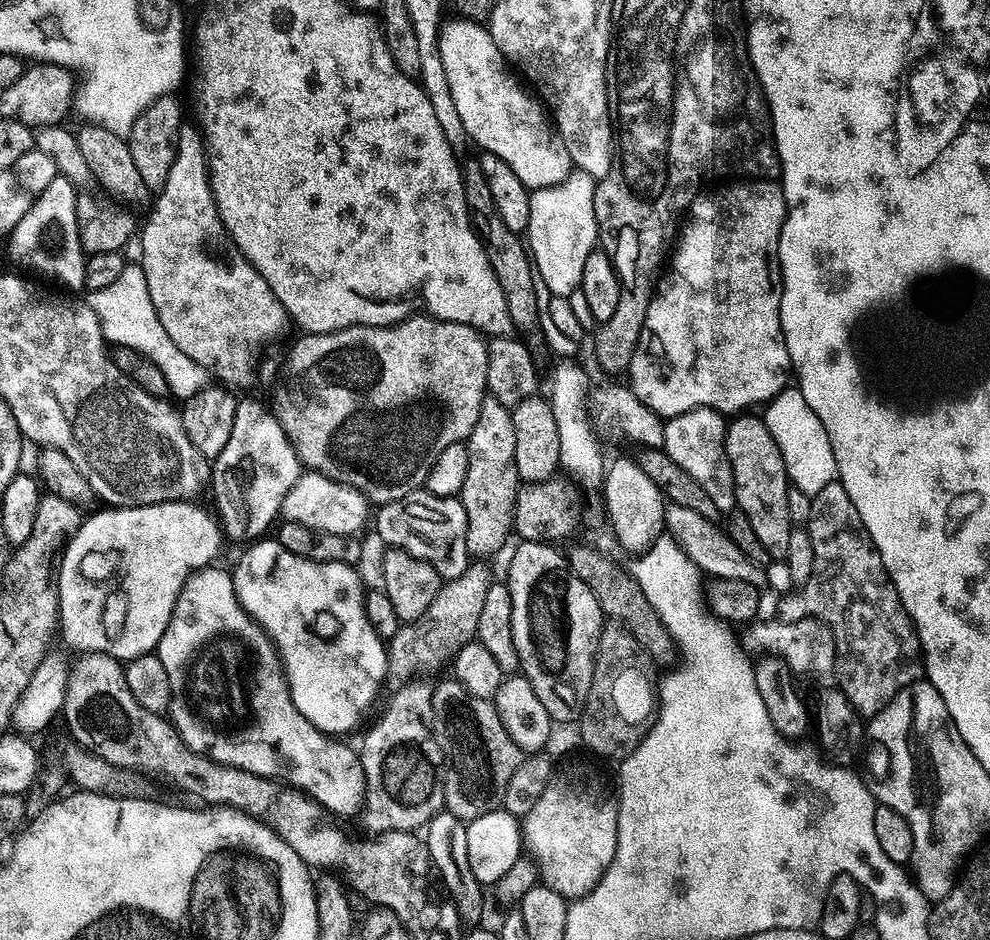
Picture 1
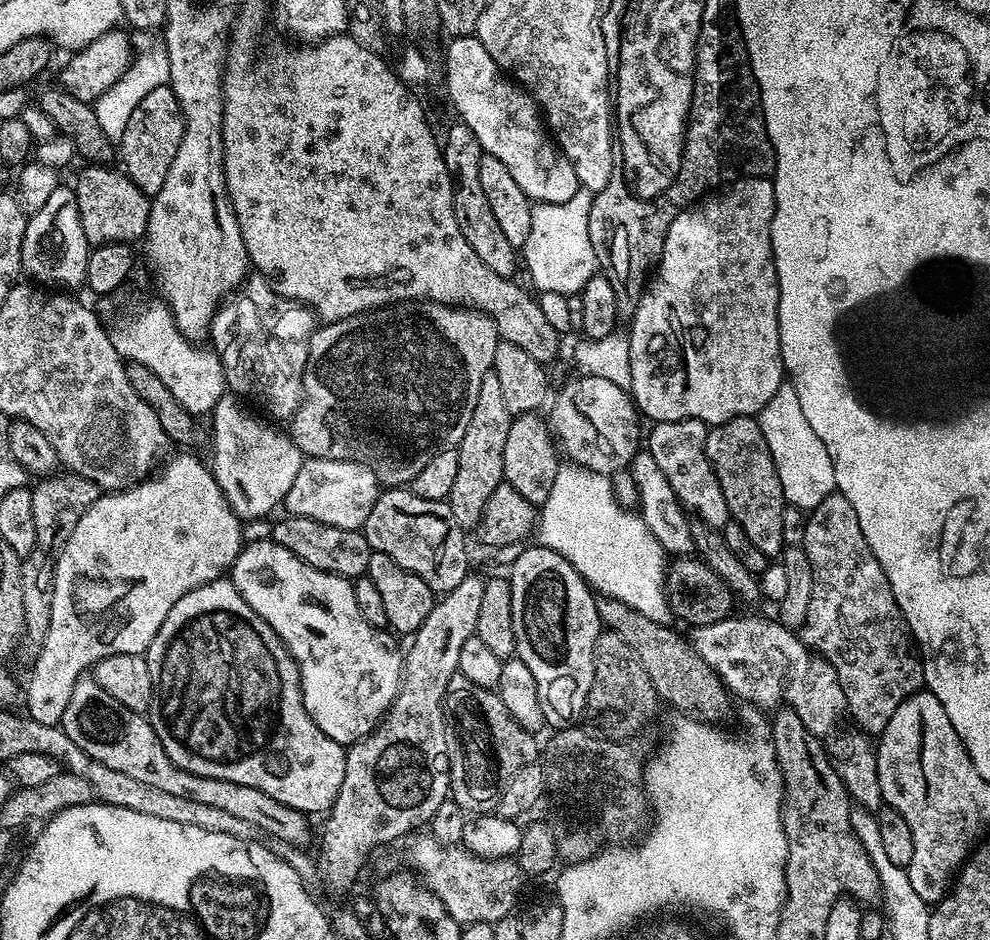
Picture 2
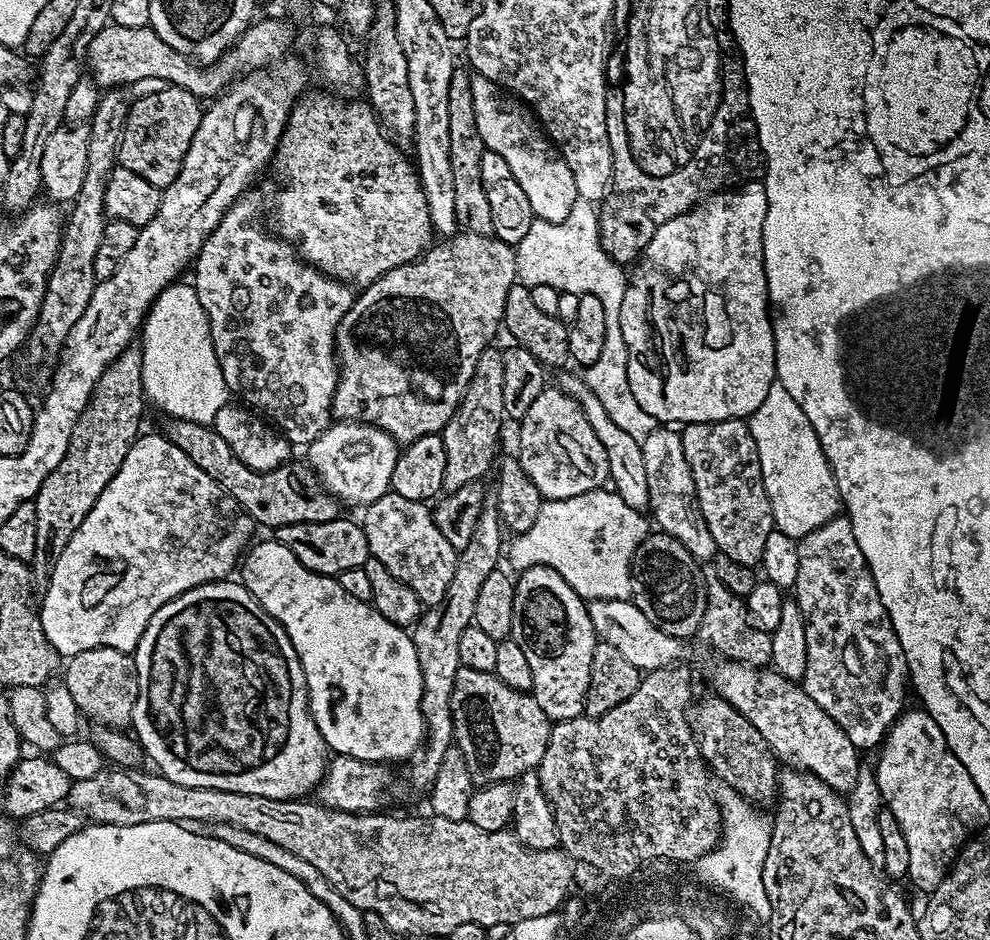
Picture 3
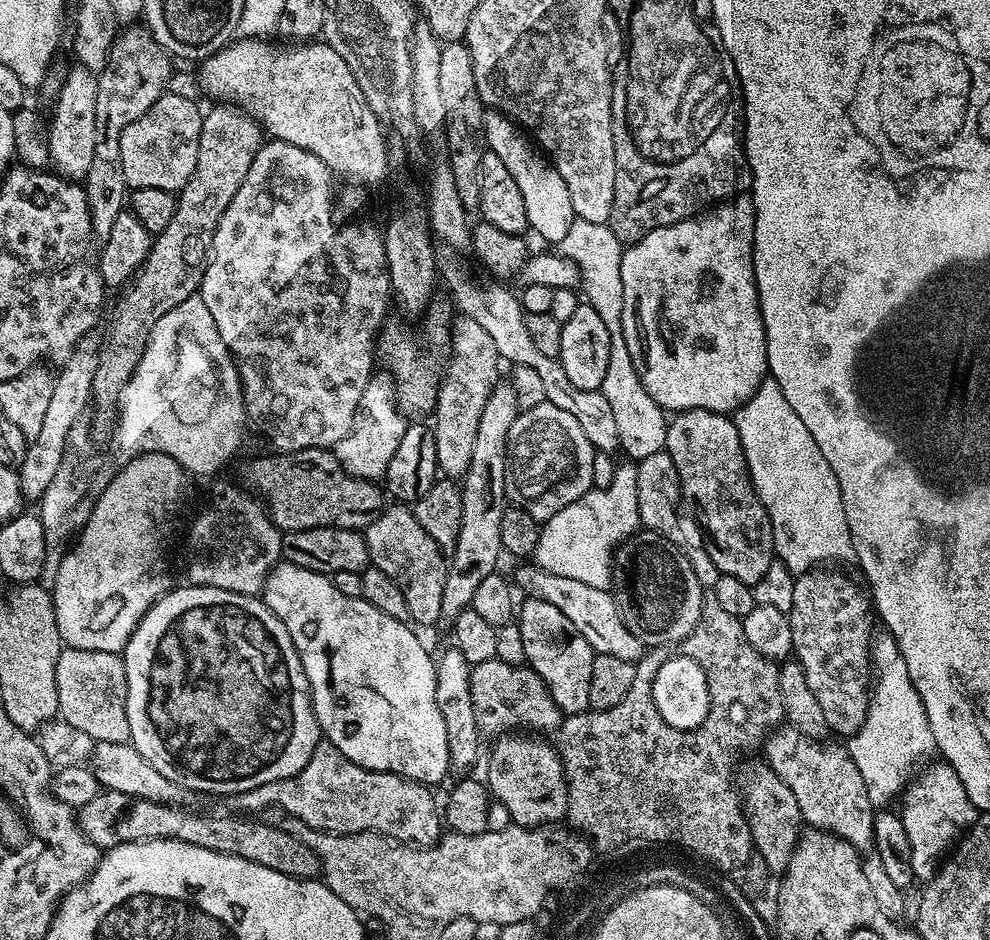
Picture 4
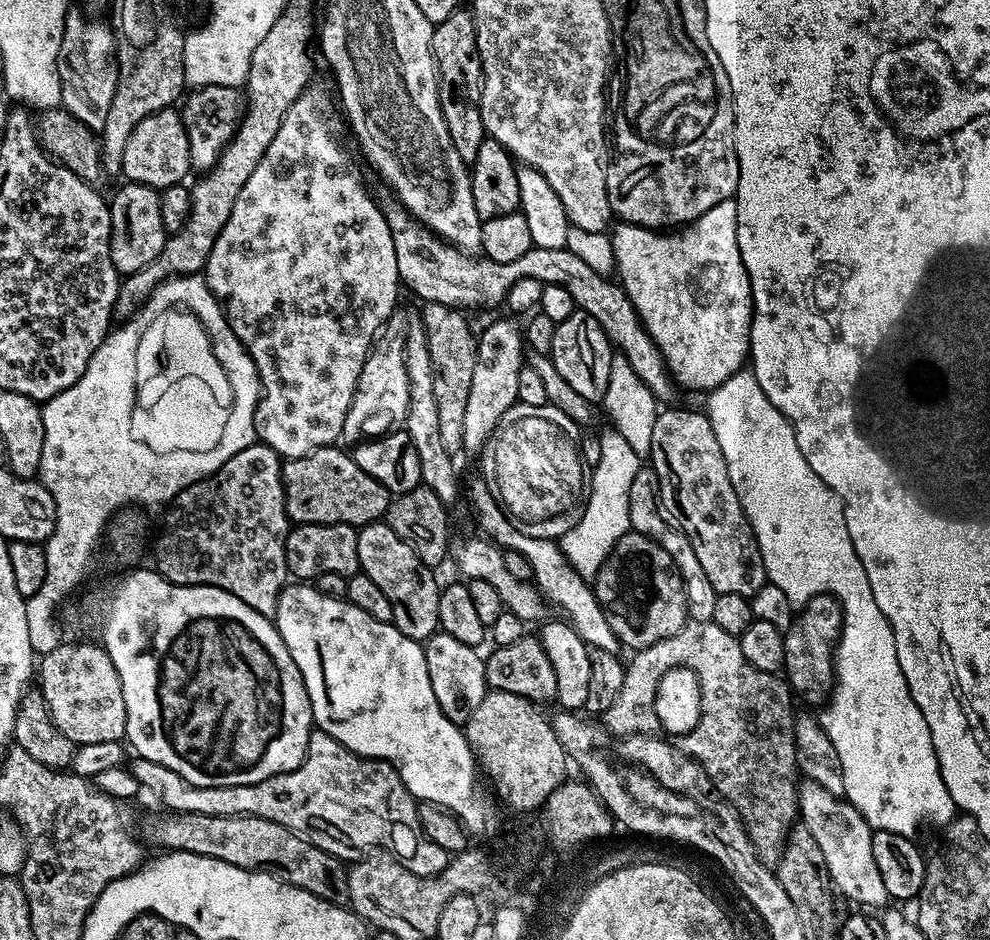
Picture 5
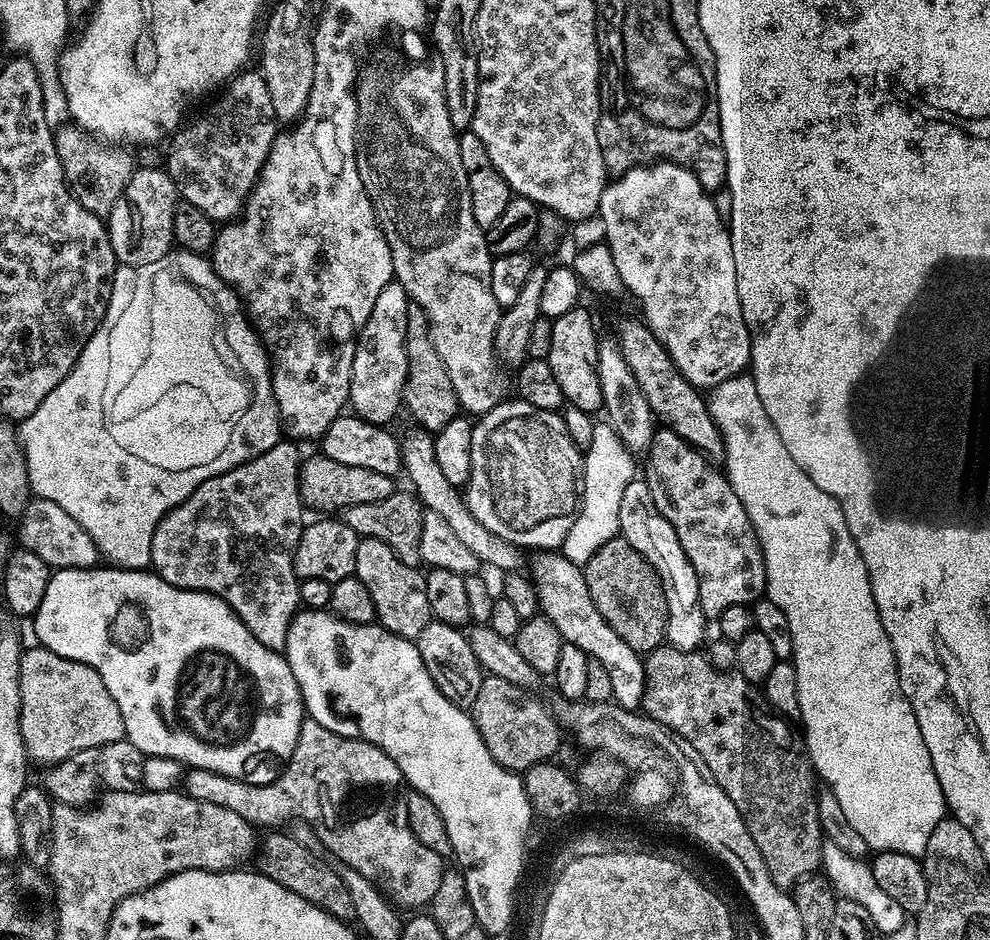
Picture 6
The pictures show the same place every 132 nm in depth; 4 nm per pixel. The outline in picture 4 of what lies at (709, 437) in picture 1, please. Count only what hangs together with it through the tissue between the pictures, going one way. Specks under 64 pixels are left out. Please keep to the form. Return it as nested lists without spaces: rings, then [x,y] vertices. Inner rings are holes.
[[[666,450],[639,460],[636,464],[636,489],[638,490],[638,514],[641,525],[647,531],[657,532],[659,536],[664,536],[674,546],[681,548],[700,585],[706,590],[711,590],[722,573],[718,570],[718,566],[714,566],[710,558],[703,531],[695,523],[684,524],[683,518],[680,517],[680,508],[682,509],[680,479],[674,462]]]

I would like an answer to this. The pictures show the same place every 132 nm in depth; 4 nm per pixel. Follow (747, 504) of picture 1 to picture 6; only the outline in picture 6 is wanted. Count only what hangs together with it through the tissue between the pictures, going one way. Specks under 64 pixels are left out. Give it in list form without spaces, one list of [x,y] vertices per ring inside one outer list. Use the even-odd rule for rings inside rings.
[[[663,426],[653,431],[646,455],[648,461],[642,464],[643,479],[647,480],[654,494],[654,506],[658,506],[670,526],[674,526],[674,534],[678,534],[678,542],[682,542],[682,550],[686,550],[686,558],[690,558],[694,574],[698,574],[698,598],[704,615],[715,618],[722,614],[722,610],[726,610],[726,606],[755,604],[766,592],[764,555],[750,518],[742,502],[738,502],[738,494],[734,494],[727,475],[693,444],[687,444],[681,436]]]

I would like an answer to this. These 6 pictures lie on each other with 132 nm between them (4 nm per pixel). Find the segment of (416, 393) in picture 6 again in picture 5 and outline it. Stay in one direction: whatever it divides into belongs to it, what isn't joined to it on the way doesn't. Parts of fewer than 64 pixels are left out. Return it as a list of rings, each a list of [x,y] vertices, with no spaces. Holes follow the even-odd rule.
[[[425,303],[423,307],[426,346],[432,359],[434,402],[438,405],[438,434],[442,434],[442,446],[456,454],[464,447],[462,425],[466,415],[466,401],[470,399],[470,378],[474,378],[477,337],[474,332],[472,336],[472,328],[461,309],[452,308],[448,304]]]

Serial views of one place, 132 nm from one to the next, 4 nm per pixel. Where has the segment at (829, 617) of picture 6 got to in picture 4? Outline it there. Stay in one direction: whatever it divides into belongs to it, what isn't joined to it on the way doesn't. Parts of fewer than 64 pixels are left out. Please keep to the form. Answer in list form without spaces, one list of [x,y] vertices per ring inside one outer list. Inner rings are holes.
[[[771,378],[761,380],[756,392],[736,409],[734,419],[748,463],[748,473],[756,487],[756,497],[762,502],[772,527],[775,559],[793,574],[806,572],[829,562],[840,562],[836,560],[851,561],[854,556],[852,535],[846,522],[846,510],[842,506],[842,490],[838,486],[838,478],[834,478],[830,462],[822,458],[822,450],[818,450],[818,442],[814,442],[810,430],[806,430],[802,418],[798,418],[798,414],[794,414],[790,407],[790,402],[786,402],[778,382]],[[884,630],[870,644],[870,695],[868,697],[868,713],[865,714],[864,725],[856,735],[847,741],[848,757],[858,766],[858,774],[862,774],[862,782],[866,782],[866,794],[874,806],[888,806],[892,799],[903,793],[912,767],[919,760],[927,761],[928,755],[936,752],[934,734],[930,730],[930,718],[926,718],[926,710],[922,706],[922,698],[918,698],[918,690],[914,690],[914,682],[910,682],[910,670],[906,670],[906,658],[902,658],[898,642],[892,633]]]

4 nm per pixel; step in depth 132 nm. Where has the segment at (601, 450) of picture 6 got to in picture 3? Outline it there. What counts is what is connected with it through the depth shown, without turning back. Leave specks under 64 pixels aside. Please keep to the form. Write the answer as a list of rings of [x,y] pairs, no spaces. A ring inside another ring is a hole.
[[[599,490],[578,494],[565,500],[550,500],[545,502],[534,526],[530,530],[519,533],[516,540],[506,552],[506,560],[516,567],[516,570],[546,566],[558,574],[570,587],[583,598],[590,600],[632,600],[632,560],[636,557],[638,546],[650,535],[650,524],[643,520],[641,513],[635,508],[626,506],[619,494],[606,494]]]

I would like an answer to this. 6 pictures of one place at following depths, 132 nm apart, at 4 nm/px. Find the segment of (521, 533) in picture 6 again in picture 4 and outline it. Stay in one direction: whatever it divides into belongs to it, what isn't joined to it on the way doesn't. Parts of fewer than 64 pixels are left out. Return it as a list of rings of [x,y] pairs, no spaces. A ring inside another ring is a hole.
[[[547,402],[523,409],[514,426],[510,426],[508,442],[506,460],[514,466],[514,478],[524,498],[522,507],[538,522],[549,520],[558,510],[592,491],[591,474],[597,451],[590,438],[582,434],[578,418],[566,414],[566,410],[558,410],[558,406]]]

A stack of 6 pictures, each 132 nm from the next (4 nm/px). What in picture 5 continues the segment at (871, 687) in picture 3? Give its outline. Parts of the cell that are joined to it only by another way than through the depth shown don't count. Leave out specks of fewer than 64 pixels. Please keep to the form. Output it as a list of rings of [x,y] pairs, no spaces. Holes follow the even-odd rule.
[[[815,596],[810,598],[808,604],[803,605],[795,613],[792,624],[784,633],[784,667],[783,671],[788,672],[786,675],[786,683],[797,697],[800,696],[810,703],[820,706],[827,701],[834,679],[834,653],[836,650],[836,642],[840,638],[840,628],[844,624],[844,615],[840,613],[840,603],[832,596]]]

